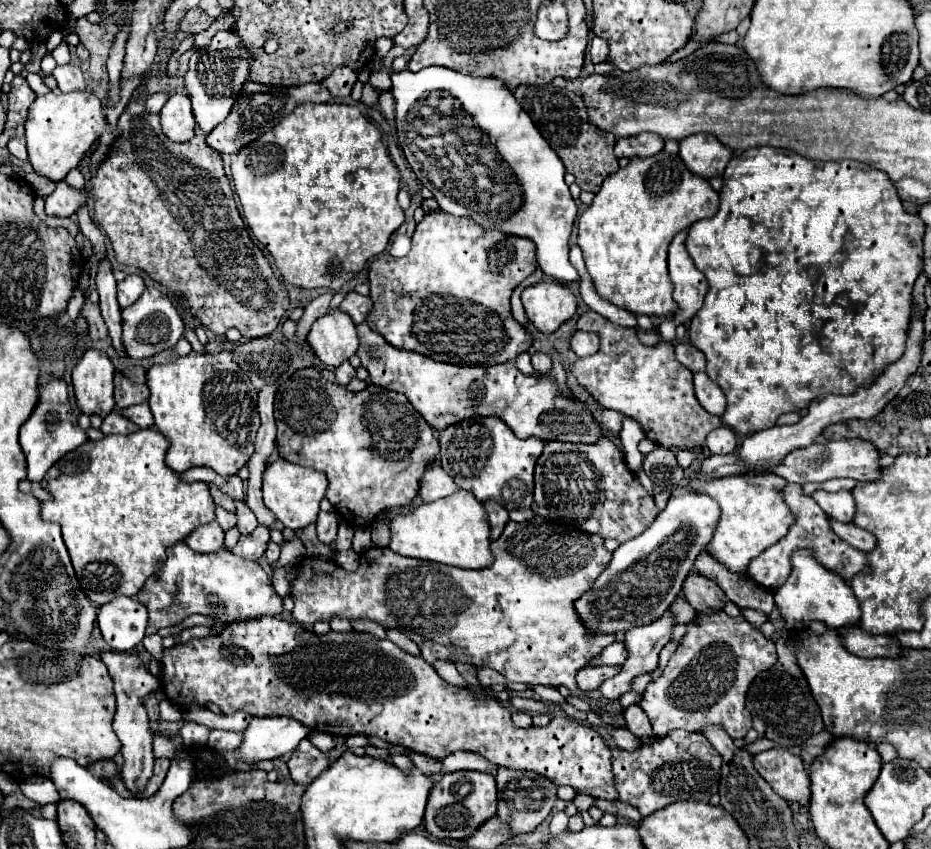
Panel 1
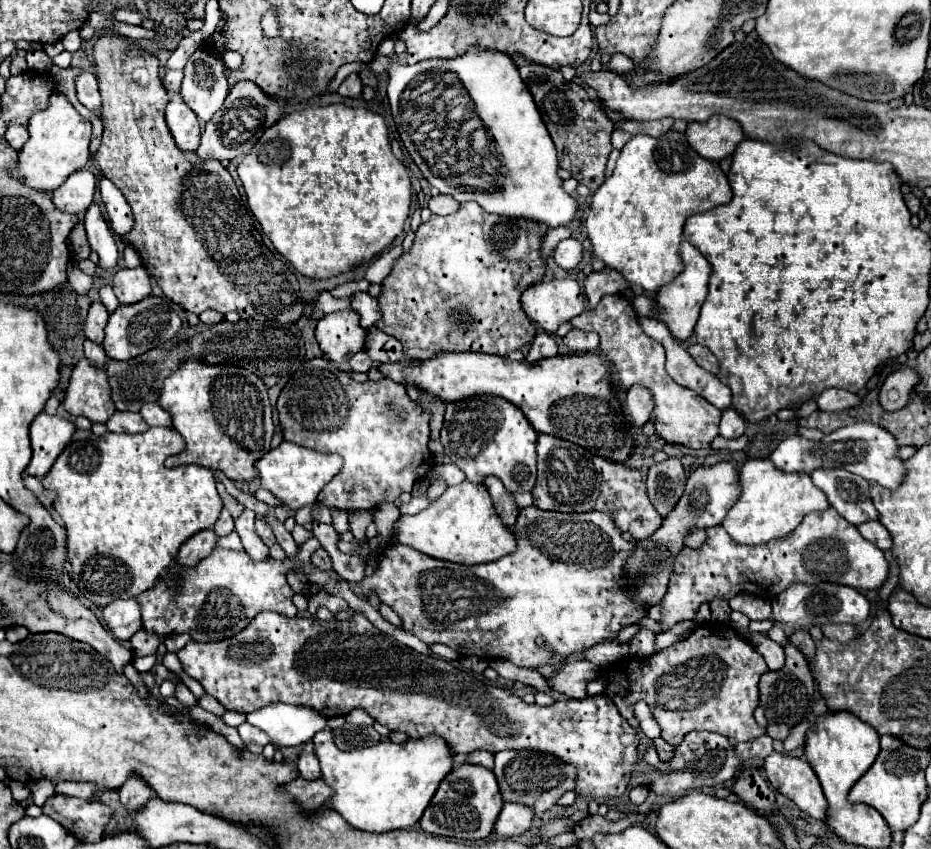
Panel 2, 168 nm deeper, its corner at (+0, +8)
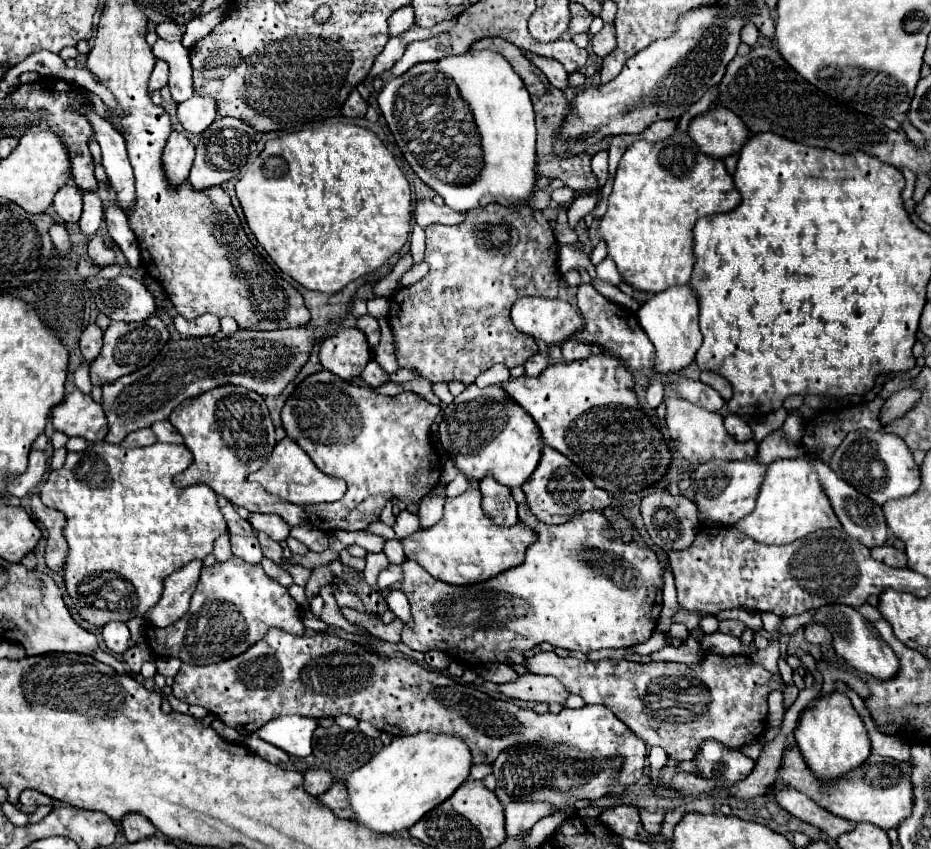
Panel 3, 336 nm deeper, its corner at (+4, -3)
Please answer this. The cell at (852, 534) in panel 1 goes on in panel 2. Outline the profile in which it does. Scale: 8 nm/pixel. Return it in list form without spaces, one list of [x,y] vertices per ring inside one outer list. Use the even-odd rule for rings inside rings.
[[[870,520],[870,522],[866,522],[866,524],[860,524],[860,526],[858,526],[858,532],[860,532],[866,540],[870,540],[872,544],[876,544],[882,552],[888,552],[888,550],[892,548],[890,532],[888,532],[880,522]]]

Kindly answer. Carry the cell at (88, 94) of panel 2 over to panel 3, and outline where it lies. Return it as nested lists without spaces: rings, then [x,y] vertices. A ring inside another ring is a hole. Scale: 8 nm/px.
[[[90,105],[84,113],[88,123],[92,125],[94,139],[100,143],[102,149],[102,165],[106,169],[106,175],[118,193],[116,205],[128,211],[134,203],[134,183],[132,183],[132,167],[128,163],[128,155],[124,151],[124,137],[104,119],[98,115],[98,111]]]

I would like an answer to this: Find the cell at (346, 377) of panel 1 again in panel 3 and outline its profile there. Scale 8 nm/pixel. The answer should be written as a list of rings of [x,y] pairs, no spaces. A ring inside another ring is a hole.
[[[368,361],[366,367],[364,367],[362,373],[360,373],[360,379],[362,379],[366,385],[370,385],[370,387],[378,387],[378,385],[382,385],[382,383],[388,381],[388,373],[384,373],[374,361]]]

